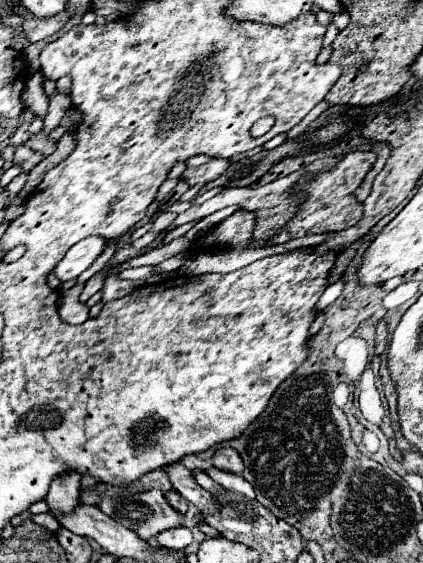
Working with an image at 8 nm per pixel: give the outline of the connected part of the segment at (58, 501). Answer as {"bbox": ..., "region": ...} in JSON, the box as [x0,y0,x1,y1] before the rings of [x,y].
{"bbox":[45,471,81,513],"region":[[[65,471],[65,475],[57,475],[57,479],[53,479],[45,501],[51,513],[69,513],[77,507],[79,493],[81,493],[81,475]]]}

